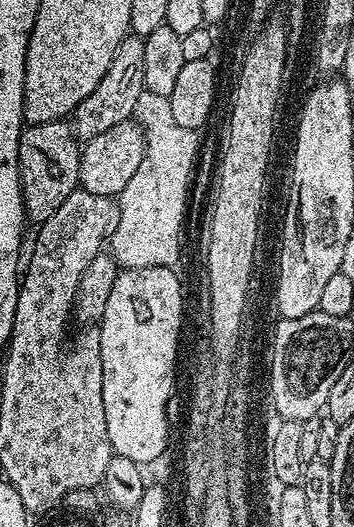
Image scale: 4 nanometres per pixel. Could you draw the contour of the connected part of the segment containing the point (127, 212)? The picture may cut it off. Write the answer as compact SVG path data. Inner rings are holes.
M145 88L139 95L135 121L144 129L145 154L143 163L139 163L139 171L131 175L131 183L127 183L127 187L123 187L123 191L116 198L119 227L115 227L111 238L111 252L117 258L118 266L126 269L159 267L166 262L173 262L177 257L177 239L186 232L185 212L189 209L189 184L193 181L197 148L201 145L200 139L197 138L200 137L198 130L175 123L168 97L155 95L150 89Z

